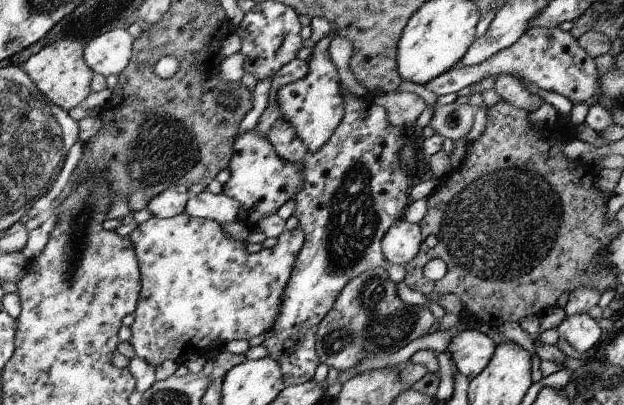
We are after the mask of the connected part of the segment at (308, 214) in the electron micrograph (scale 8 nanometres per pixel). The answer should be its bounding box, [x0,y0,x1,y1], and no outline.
[256,57,410,388]

